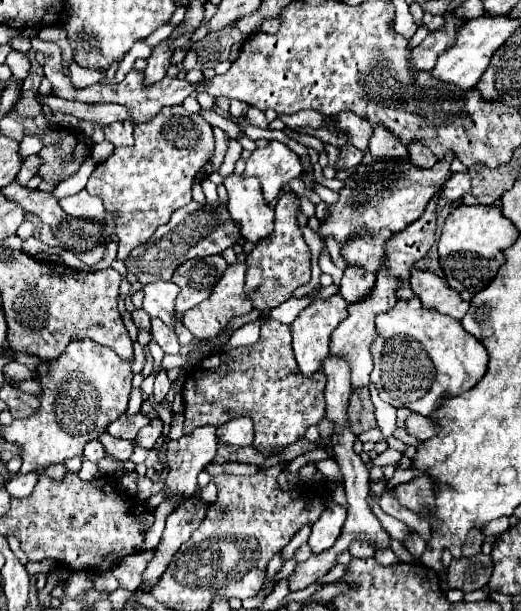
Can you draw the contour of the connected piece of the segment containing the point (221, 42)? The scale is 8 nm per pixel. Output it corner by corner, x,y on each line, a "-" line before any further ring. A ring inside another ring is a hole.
229,26
219,32
209,32
185,56
185,60
183,60
185,72
189,72
193,68
199,68
199,70
213,68
215,64
227,60
233,44
241,44
241,42
245,42
245,38
243,38
243,34
239,34
237,26

